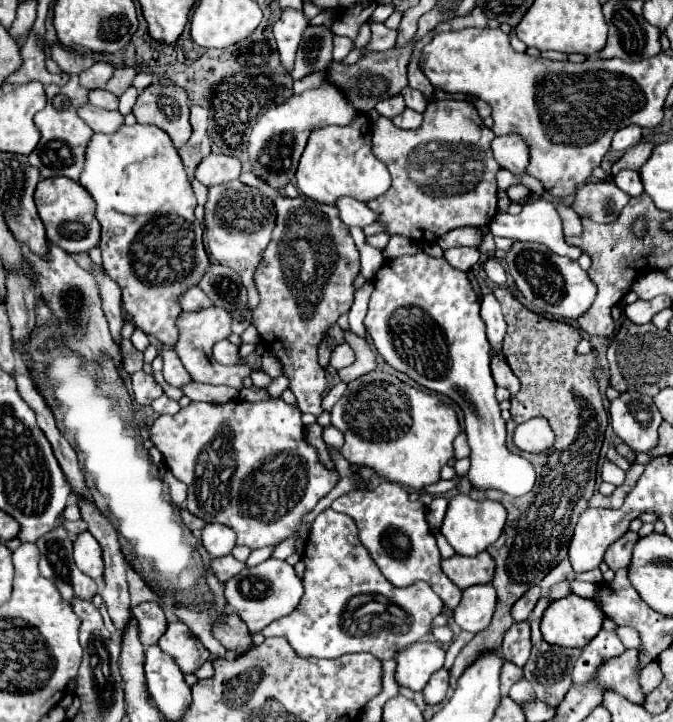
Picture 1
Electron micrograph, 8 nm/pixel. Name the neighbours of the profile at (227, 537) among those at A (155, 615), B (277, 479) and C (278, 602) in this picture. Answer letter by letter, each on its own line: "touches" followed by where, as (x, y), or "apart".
A: apart
B: touches (227, 526)
C: apart

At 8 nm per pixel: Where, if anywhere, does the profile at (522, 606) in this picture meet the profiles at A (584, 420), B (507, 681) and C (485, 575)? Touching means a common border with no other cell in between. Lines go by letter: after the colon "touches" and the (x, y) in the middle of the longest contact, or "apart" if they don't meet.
A: touches (518, 599)
B: apart
C: apart

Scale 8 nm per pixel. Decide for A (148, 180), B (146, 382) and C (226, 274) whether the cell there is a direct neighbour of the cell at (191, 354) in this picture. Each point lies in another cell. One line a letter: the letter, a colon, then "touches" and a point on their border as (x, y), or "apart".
A: touches (178, 327)
B: apart
C: touches (228, 313)

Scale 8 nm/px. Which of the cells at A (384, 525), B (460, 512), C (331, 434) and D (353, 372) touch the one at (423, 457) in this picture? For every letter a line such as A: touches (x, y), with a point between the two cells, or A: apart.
A: touches (400, 484)
B: apart
C: touches (341, 432)
D: touches (361, 375)

